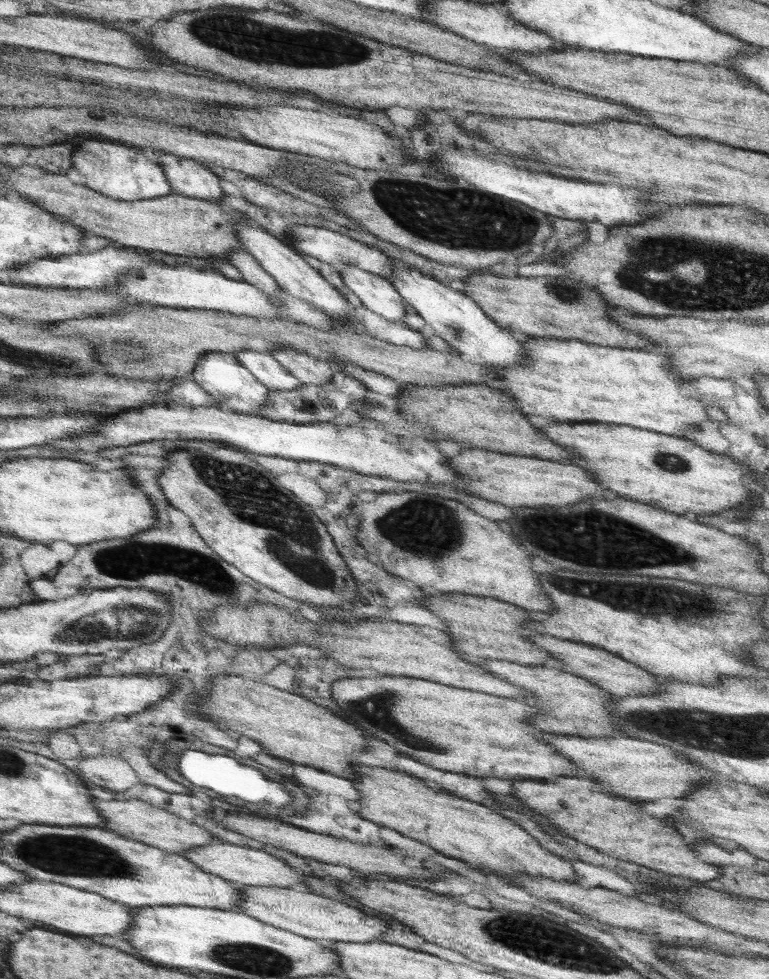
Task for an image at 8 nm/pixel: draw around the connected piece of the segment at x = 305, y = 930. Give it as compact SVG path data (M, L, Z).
M244 886L243 892L243 898L235 910L252 915L281 930L288 930L293 934L323 943L334 941L366 943L381 940L389 930L387 919L382 920L382 916L380 918L370 916L370 912L364 914L362 908L358 910L354 905L342 904L335 899L324 898L302 888Z

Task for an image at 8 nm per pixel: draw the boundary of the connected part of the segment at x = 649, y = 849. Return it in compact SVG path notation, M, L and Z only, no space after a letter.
M588 776L522 779L514 782L514 788L516 790L510 795L530 806L532 811L544 814L548 822L554 823L554 827L564 830L562 833L598 850L610 852L608 855L614 858L699 882L712 881L720 872L724 872L722 866L700 858L699 854L684 842L682 834L676 828L660 822L660 818L646 816L632 800L620 798L618 794L608 794L598 779Z

